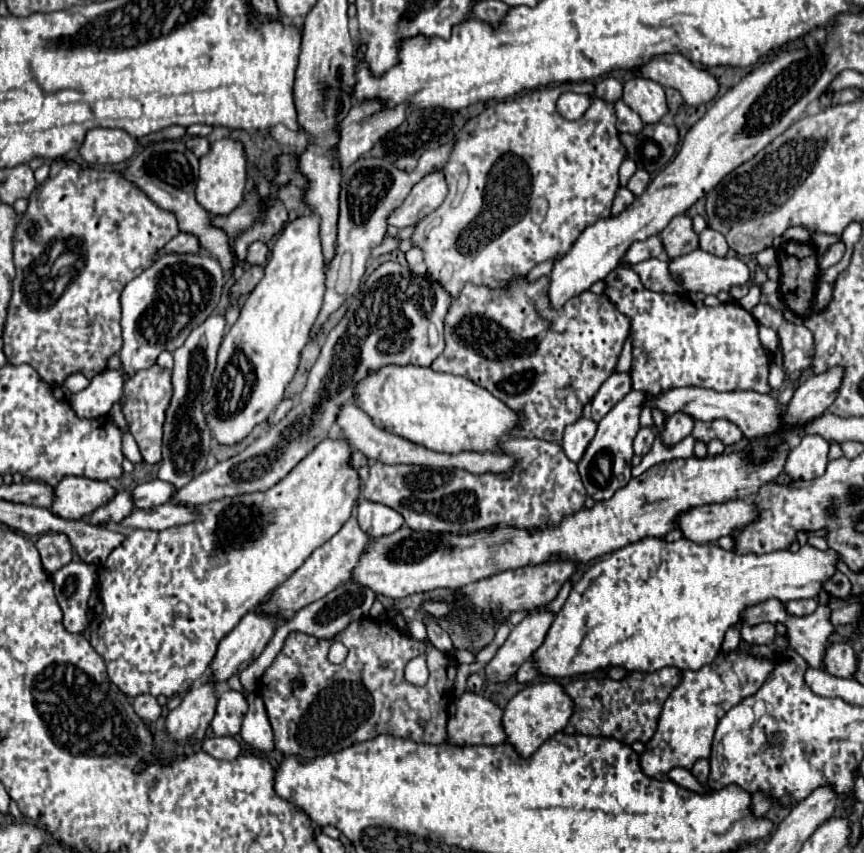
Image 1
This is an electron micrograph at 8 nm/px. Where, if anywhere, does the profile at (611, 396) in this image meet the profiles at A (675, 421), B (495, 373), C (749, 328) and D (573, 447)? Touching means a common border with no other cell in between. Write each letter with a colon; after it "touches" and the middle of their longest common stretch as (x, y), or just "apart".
A: apart
B: touches (599, 387)
C: touches (631, 379)
D: touches (592, 419)

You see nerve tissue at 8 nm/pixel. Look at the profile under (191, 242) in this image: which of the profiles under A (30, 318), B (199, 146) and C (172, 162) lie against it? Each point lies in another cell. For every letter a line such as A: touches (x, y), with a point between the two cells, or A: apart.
A: touches (166, 242)
B: apart
C: touches (196, 236)

